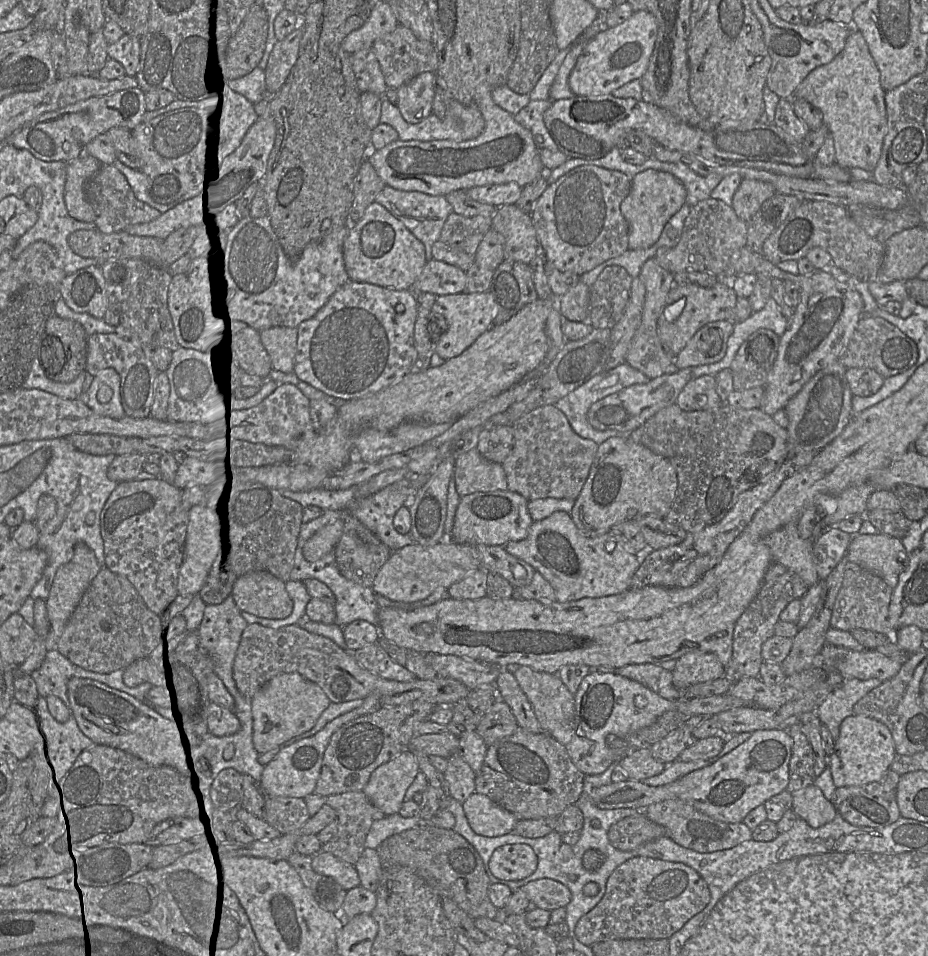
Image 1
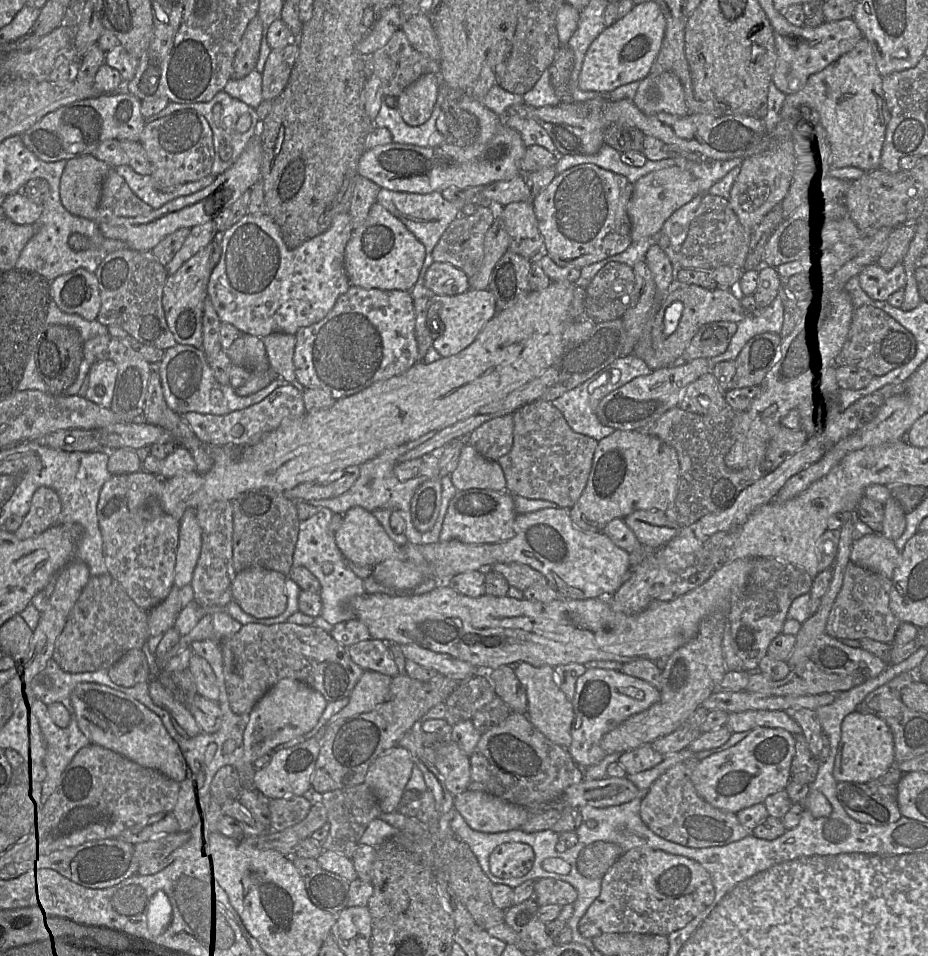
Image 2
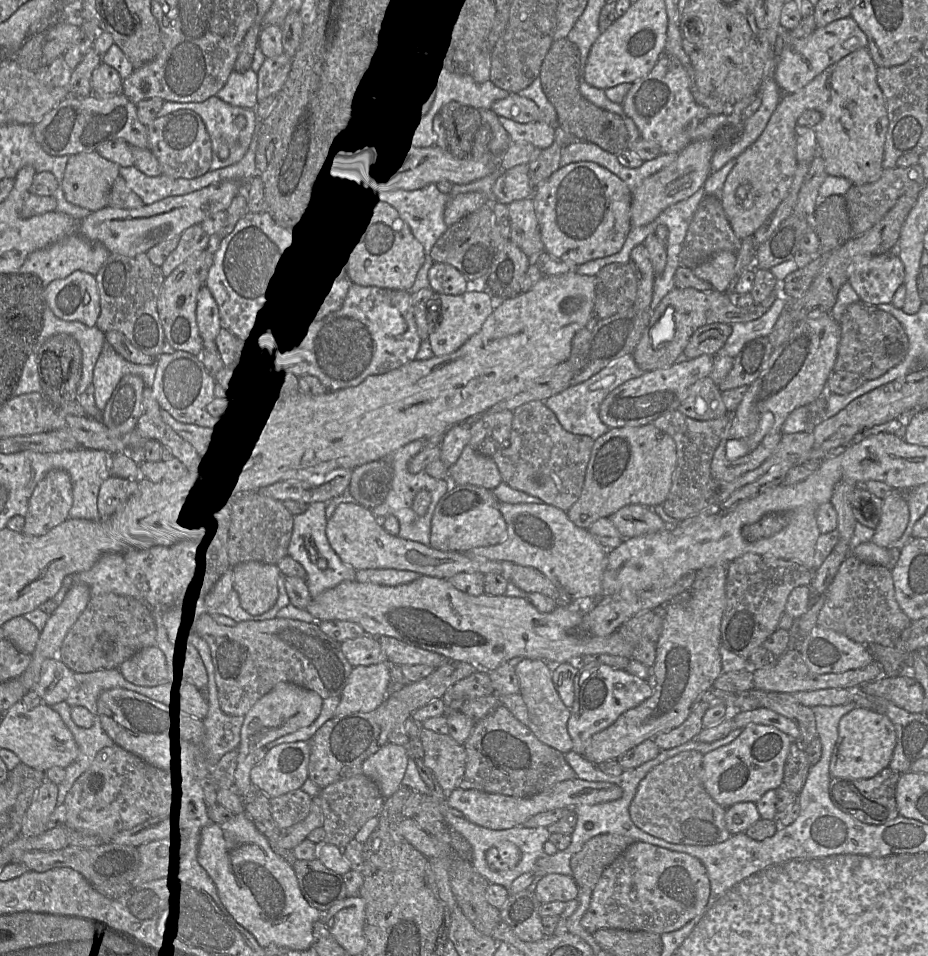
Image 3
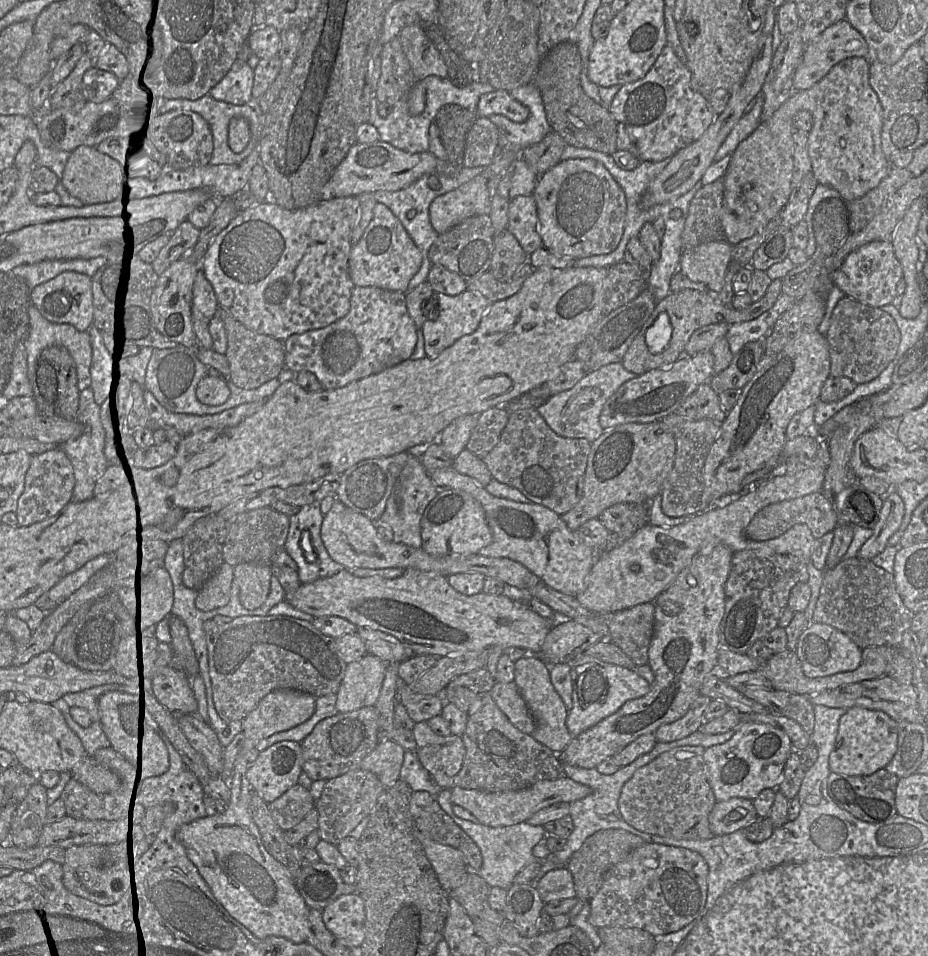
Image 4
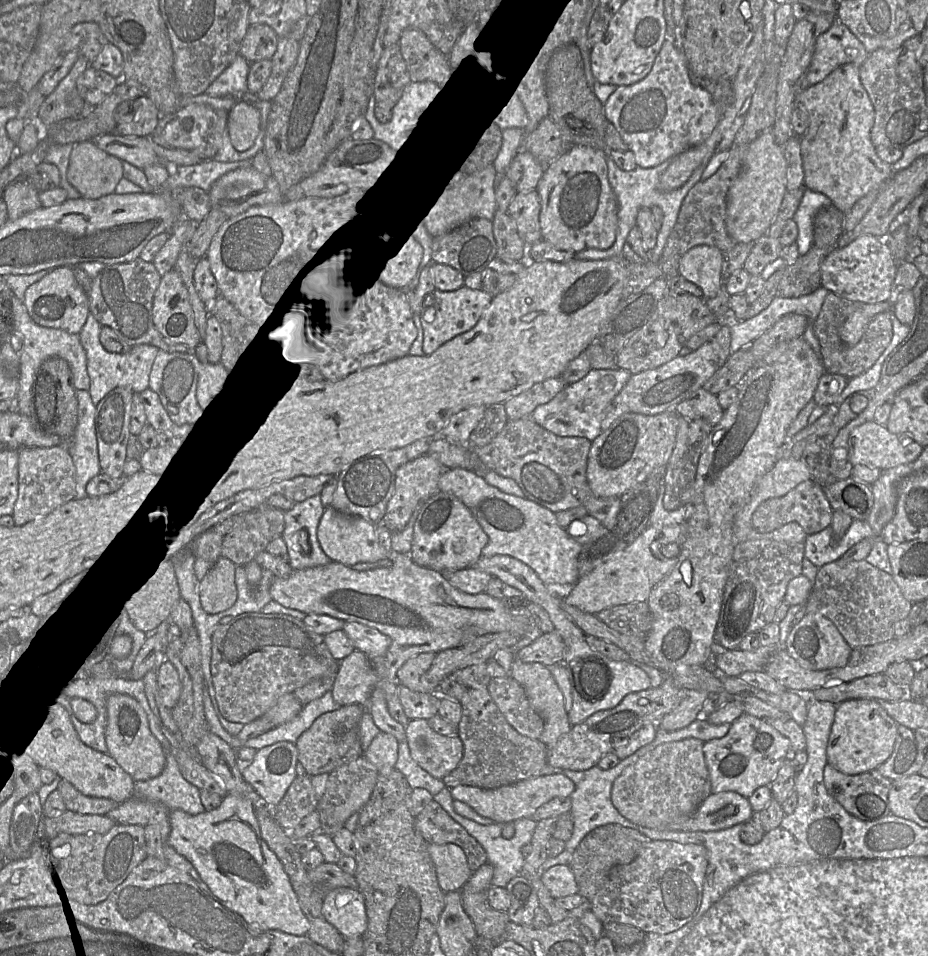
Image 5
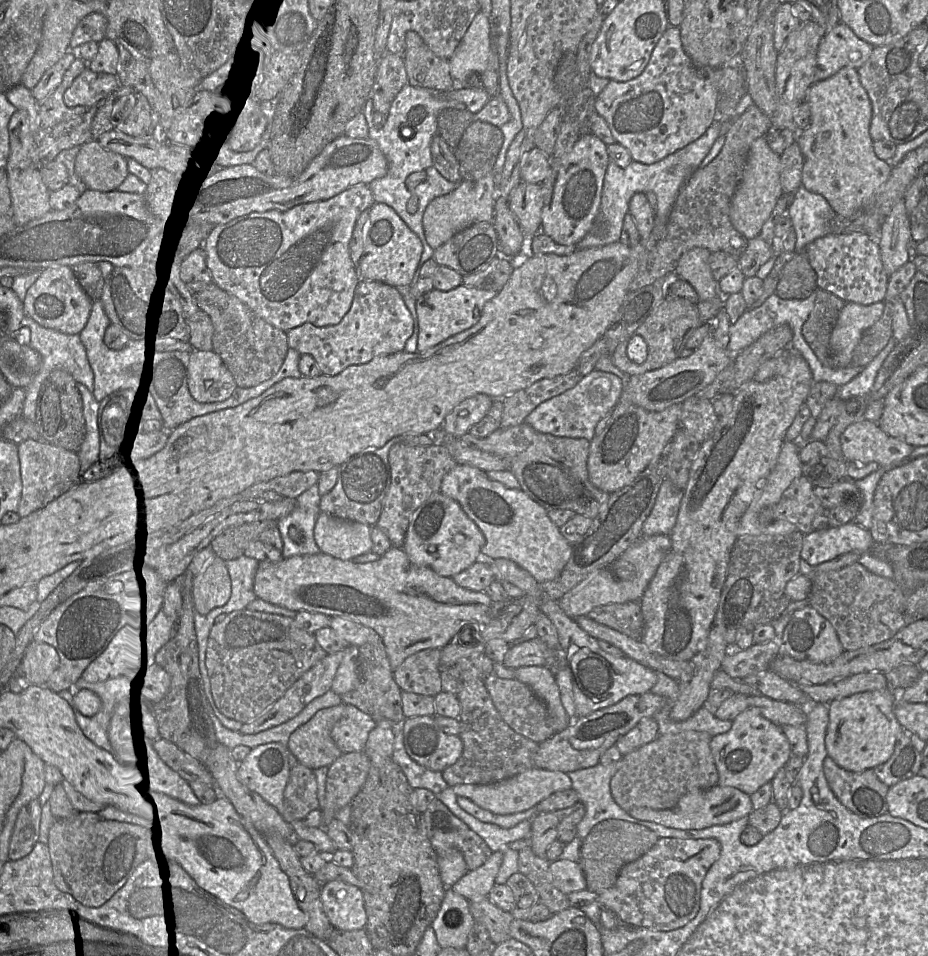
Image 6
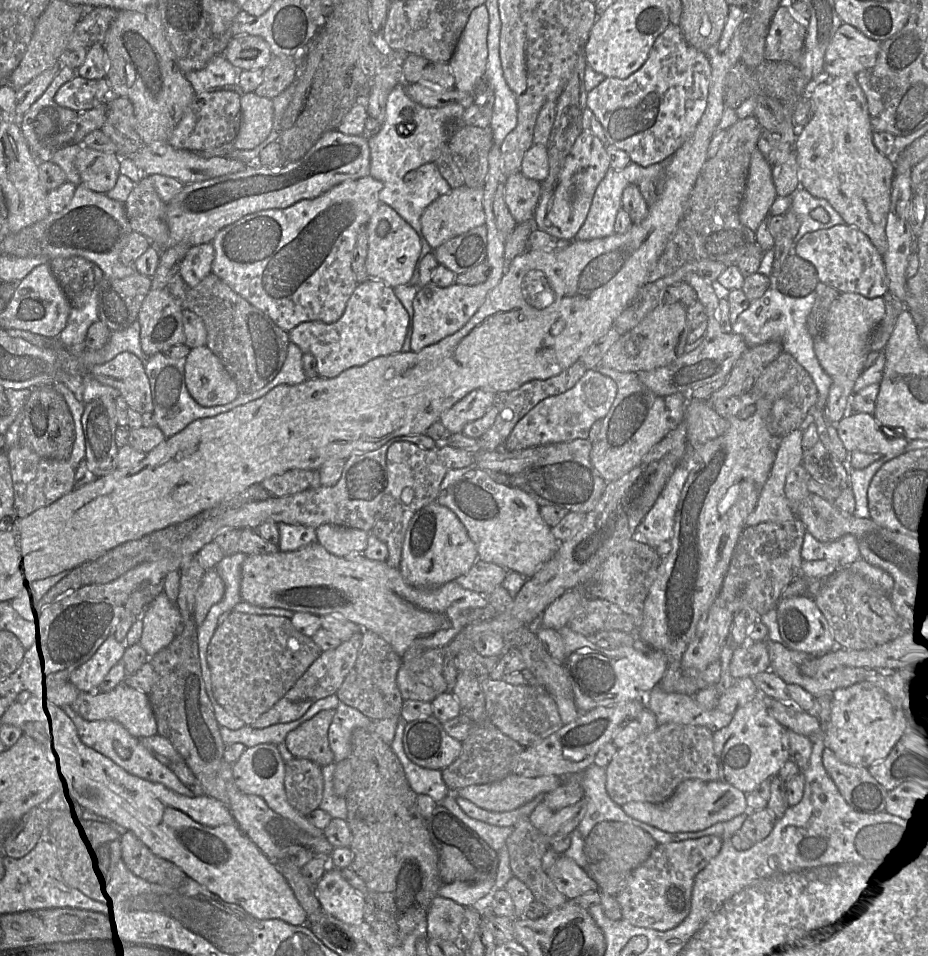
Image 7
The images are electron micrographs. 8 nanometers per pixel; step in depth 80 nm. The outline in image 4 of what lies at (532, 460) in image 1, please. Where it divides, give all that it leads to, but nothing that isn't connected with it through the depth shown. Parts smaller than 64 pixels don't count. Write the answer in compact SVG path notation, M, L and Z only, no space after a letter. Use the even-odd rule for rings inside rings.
M529 408L509 414L498 444L482 459L497 481L516 488L532 503L545 506L561 516L576 506L582 498L590 451L591 443L586 439L564 438L557 435L537 412L537 409Z

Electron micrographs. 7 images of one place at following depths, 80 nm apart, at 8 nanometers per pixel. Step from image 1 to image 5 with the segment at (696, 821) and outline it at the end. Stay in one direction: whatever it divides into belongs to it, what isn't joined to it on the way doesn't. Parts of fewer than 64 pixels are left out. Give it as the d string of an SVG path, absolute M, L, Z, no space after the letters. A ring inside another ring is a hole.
M696 738L663 743L625 768L612 785L611 799L615 808L624 818L637 825L660 831L680 831L682 824L696 813L701 803L712 793L703 752L704 743Z

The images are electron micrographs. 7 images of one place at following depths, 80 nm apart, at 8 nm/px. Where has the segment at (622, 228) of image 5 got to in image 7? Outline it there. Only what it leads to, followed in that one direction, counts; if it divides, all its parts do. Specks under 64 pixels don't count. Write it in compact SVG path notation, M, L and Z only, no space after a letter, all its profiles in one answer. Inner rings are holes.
M667 158L662 162L648 167L643 167L632 161L622 169L614 169L610 167L595 190L586 220L575 239L592 240L613 234L615 232L614 225L617 213L622 208L622 193L625 187L629 184L638 185L641 180L652 180L658 184L664 175L665 168L669 161L670 158Z

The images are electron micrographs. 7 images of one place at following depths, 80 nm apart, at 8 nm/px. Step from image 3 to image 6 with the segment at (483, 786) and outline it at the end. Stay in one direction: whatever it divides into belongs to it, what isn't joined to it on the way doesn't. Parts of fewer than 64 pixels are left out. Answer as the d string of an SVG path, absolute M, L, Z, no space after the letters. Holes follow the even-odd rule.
M483 680L462 681L457 699L461 706L459 737L463 743L463 752L453 765L441 772L449 787L459 784L492 784L534 767L533 759L539 743L516 733L503 721Z

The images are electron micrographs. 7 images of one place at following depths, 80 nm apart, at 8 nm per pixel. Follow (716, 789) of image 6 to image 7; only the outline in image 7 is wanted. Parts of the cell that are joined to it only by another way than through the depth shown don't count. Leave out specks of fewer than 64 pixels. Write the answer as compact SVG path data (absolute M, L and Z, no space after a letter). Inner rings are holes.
M688 779L679 784L674 794L662 803L628 802L621 806L630 817L669 833L697 832L718 822L728 821L748 806L744 792L734 786L716 781Z

